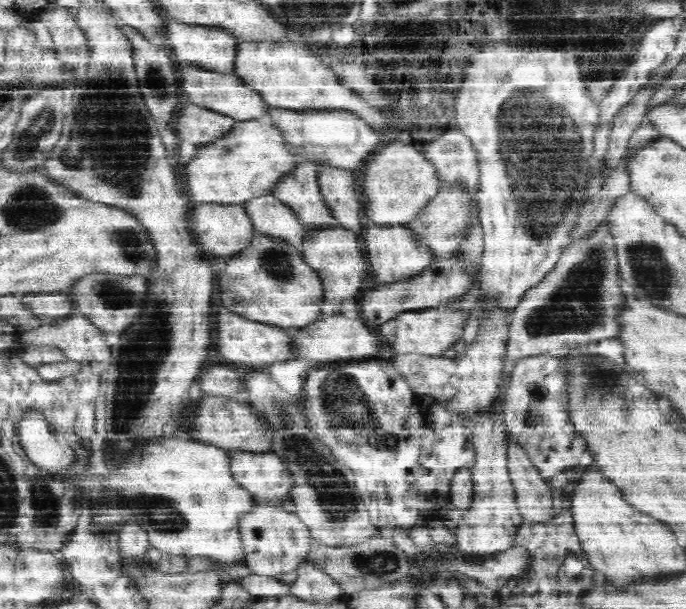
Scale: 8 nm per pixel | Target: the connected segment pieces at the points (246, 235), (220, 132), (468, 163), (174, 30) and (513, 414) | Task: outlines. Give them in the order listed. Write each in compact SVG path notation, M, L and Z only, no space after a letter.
M202 202L194 205L193 230L201 246L214 254L236 254L246 250L259 236L244 203Z
M190 104L180 116L178 134L196 146L208 146L231 134L236 120L232 115Z
M452 128L442 134L442 138L434 140L424 153L436 163L444 182L462 179L470 189L478 188L480 151L462 129Z
M168 20L168 35L166 40L174 46L174 54L183 64L202 66L208 70L234 72L236 58L238 58L241 41L228 29L215 28L213 26L194 26L191 24L178 24Z
M566 354L527 356L516 364L506 388L505 423L512 440L523 450L537 472L549 481L559 472L579 468L588 439L576 429L570 410L570 360Z

